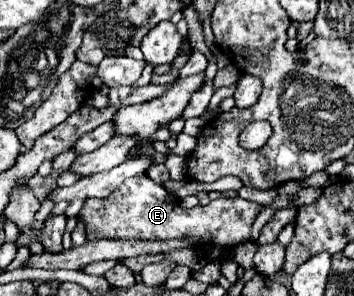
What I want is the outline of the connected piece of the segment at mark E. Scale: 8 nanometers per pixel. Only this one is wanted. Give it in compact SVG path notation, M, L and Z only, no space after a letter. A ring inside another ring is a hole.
M146 174L124 180L108 198L90 198L80 210L80 218L86 222L88 240L96 238L140 238L140 240L166 240L166 238L192 238L200 246L230 248L236 242L250 238L250 228L260 212L260 204L244 198L218 198L208 206L196 206L184 210L180 200L166 192L160 184L152 182Z

